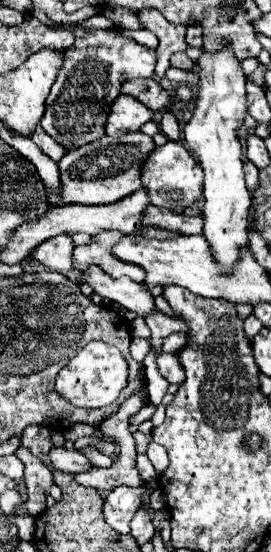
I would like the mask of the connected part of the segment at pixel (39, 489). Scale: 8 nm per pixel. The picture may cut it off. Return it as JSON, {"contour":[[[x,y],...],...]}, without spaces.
{"contour":[[[18,447],[16,457],[24,463],[24,481],[28,487],[28,491],[26,491],[28,499],[24,503],[24,509],[28,511],[28,515],[38,517],[46,509],[46,495],[50,493],[50,485],[54,483],[52,473],[26,447]]]}

